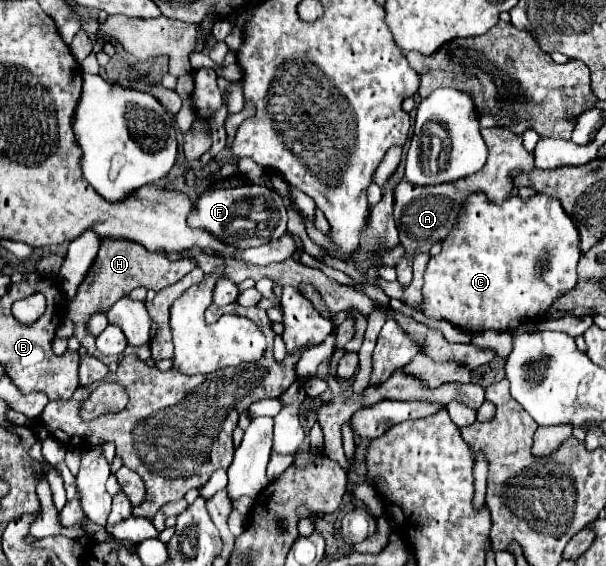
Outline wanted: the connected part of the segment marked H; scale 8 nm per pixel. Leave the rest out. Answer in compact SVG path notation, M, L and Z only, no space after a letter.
M104 237L100 243L100 251L98 257L94 261L94 265L88 269L84 281L80 283L76 295L72 297L70 305L68 305L68 319L74 323L74 337L80 341L80 345L94 357L106 361L108 357L104 357L98 349L96 349L96 337L88 333L88 321L92 315L96 313L108 313L108 309L126 293L130 293L136 287L150 287L152 291L160 291L168 285L178 283L178 279L182 279L188 273L188 257L180 259L180 261L170 261L166 257L166 253L162 251L148 251L146 247L142 247L136 241L128 241L128 239L116 239L116 237Z

